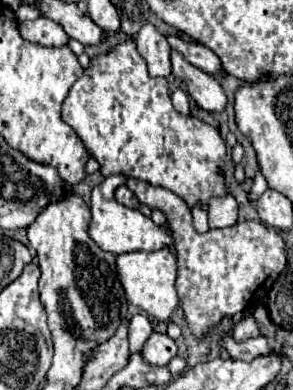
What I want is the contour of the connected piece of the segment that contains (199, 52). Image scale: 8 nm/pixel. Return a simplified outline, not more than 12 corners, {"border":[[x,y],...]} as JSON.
{"border":[[166,36],[172,50],[206,74],[222,72],[220,60],[202,44]]}

